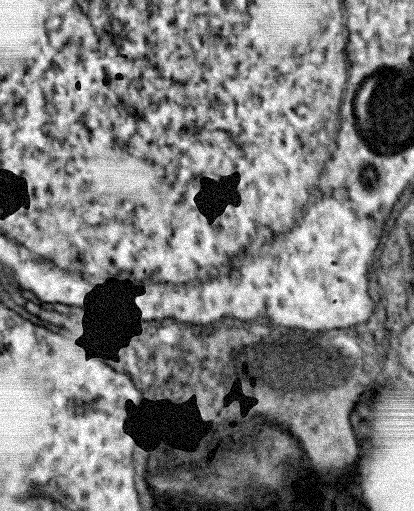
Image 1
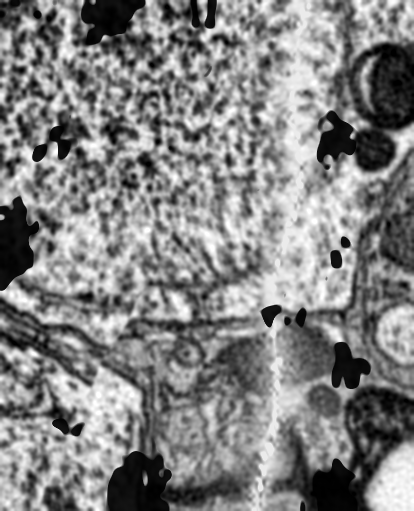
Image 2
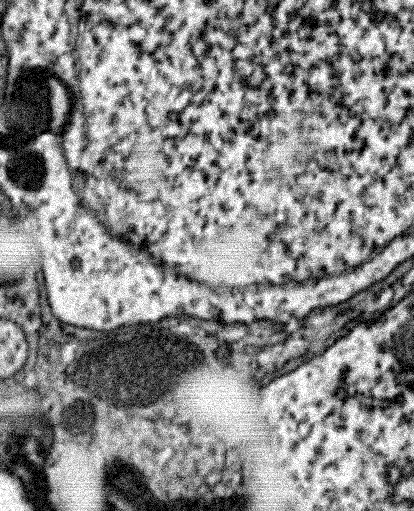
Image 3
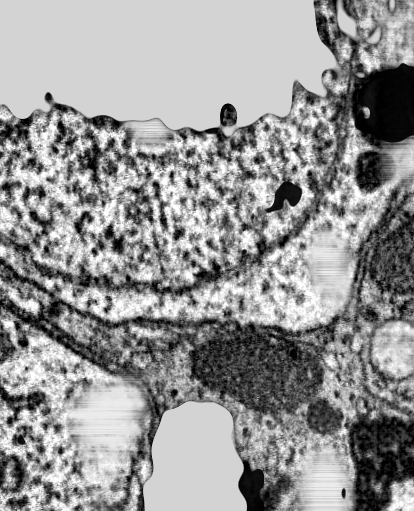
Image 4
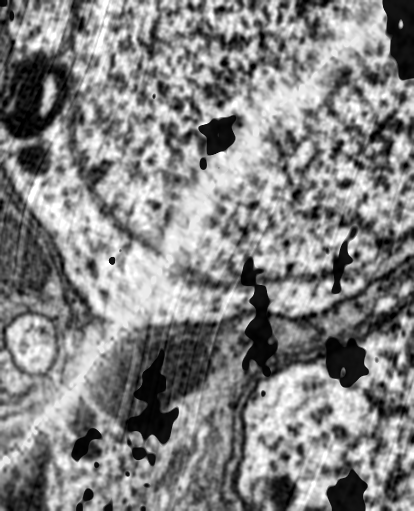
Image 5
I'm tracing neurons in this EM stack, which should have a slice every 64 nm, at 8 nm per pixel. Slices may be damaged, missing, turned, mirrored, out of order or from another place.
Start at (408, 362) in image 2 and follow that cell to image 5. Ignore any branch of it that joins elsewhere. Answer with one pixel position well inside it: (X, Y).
(31, 339)

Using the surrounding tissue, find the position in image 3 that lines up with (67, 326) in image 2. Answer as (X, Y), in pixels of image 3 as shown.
(322, 303)

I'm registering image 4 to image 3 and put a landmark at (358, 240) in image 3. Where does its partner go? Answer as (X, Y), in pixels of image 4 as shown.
(42, 240)

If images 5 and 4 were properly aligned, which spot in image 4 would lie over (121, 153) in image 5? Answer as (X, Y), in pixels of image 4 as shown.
(293, 161)

